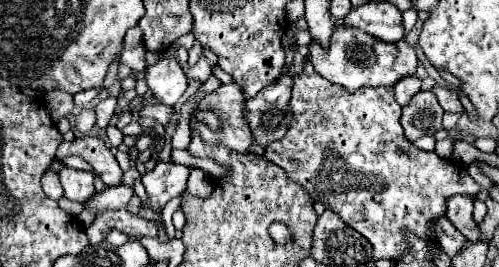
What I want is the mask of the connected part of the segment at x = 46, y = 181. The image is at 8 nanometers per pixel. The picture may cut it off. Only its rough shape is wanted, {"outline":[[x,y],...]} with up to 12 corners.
{"outline":[[49,169],[41,185],[55,201],[64,196],[59,174]]}

